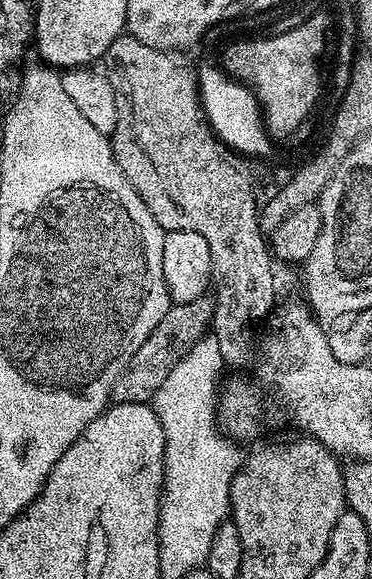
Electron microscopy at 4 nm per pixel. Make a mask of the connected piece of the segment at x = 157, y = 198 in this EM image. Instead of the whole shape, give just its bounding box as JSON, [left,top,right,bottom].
[103,32,277,367]

